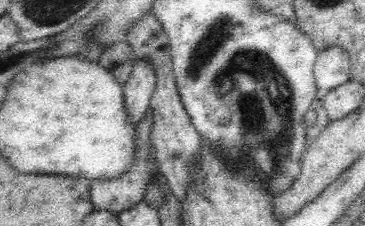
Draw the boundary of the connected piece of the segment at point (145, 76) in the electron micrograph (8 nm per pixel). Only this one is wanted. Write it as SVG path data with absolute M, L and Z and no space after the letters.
M145 60L134 62L129 80L122 85L124 110L127 122L138 124L149 110L153 90L156 88L157 78L151 64Z

